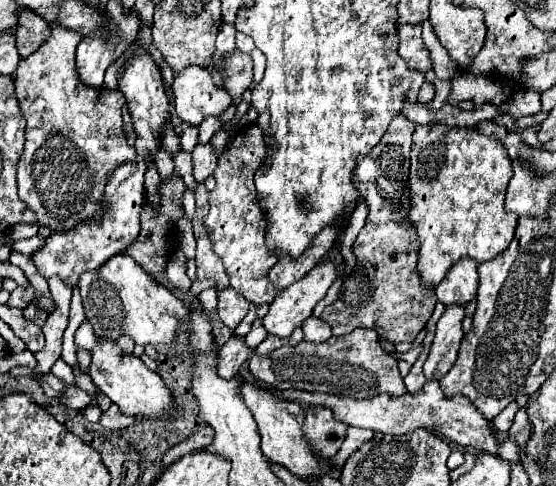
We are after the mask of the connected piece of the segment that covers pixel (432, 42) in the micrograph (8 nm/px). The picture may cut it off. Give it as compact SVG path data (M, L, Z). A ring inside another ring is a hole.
M428 21L422 23L424 29L424 43L430 51L430 59L432 59L432 71L436 73L438 79L452 79L452 75L456 73L456 63L448 57L446 49L436 41L436 35L432 33L432 27L428 25Z

